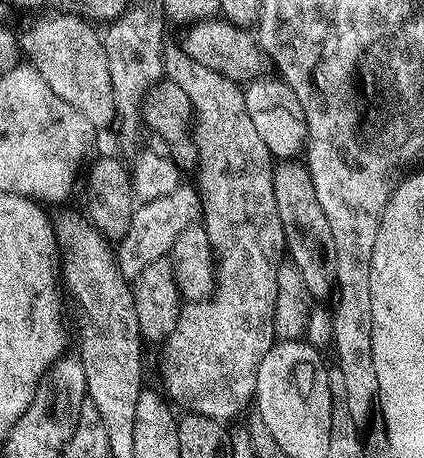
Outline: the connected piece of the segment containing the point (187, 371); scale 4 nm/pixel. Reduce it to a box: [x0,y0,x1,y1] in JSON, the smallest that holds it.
[164,45,286,421]

